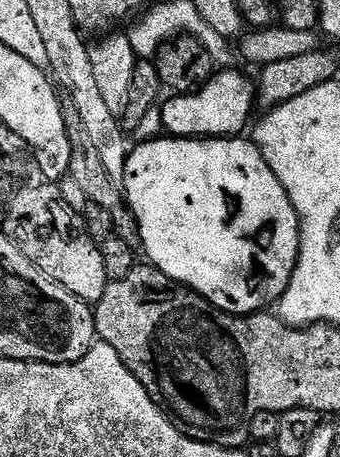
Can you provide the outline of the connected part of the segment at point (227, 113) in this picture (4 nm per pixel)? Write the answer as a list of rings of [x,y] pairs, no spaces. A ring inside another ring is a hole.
[[[216,71],[208,84],[193,92],[184,92],[170,97],[167,105],[162,105],[163,126],[166,135],[181,136],[185,140],[200,138],[235,138],[252,123],[251,107],[257,104],[257,88],[247,76],[239,72]]]

